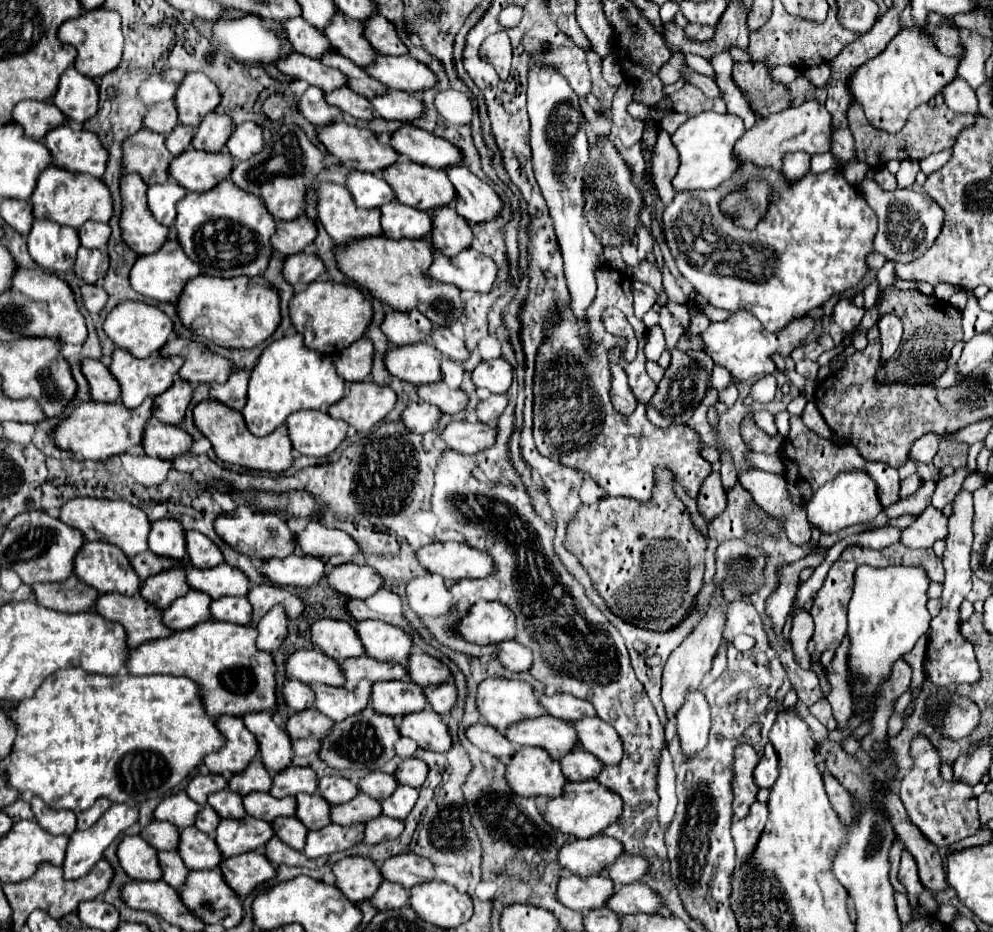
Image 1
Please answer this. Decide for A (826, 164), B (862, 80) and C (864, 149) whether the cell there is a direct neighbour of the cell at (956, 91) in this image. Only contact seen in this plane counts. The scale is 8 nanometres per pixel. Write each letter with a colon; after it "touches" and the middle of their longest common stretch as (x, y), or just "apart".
A: apart
B: touches (948, 83)
C: touches (958, 111)

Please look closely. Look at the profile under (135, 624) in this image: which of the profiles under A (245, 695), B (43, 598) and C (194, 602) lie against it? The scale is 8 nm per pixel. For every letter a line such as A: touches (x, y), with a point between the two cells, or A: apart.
A: touches (151, 639)
B: touches (94, 601)
C: touches (163, 622)

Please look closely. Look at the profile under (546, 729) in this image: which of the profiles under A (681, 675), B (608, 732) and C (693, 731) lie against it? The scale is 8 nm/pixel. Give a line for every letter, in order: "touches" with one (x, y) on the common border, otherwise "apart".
A: apart
B: touches (574, 733)
C: apart

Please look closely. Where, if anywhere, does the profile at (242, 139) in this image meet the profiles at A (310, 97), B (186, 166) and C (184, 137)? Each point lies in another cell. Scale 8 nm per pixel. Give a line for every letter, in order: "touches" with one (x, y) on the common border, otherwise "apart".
A: apart
B: touches (229, 155)
C: apart

